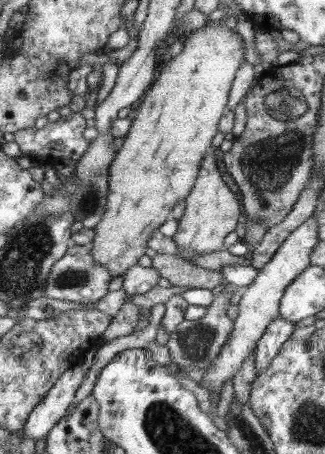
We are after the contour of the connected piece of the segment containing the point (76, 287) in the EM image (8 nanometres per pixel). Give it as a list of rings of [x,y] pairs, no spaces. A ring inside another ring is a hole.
[[[84,242],[82,246],[70,244],[67,253],[56,261],[56,264],[50,269],[46,277],[45,296],[79,302],[82,304],[96,303],[106,293],[108,293],[108,284],[112,279],[110,273],[97,262],[93,261],[91,255],[91,242]]]

